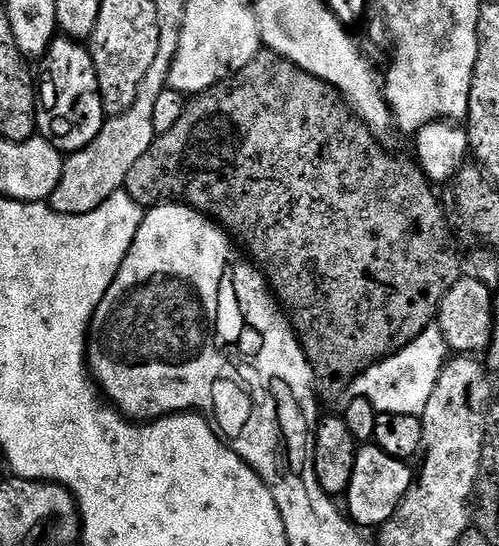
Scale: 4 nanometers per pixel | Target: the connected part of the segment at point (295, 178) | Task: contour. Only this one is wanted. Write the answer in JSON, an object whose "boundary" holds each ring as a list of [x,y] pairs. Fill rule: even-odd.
{"boundary":[[[257,54],[254,60],[250,60],[250,64],[246,64],[246,68],[232,75],[230,80],[219,82],[209,90],[189,97],[187,102],[188,107],[181,112],[180,119],[165,134],[163,131],[142,156],[142,160],[138,160],[134,168],[130,168],[130,176],[126,176],[123,189],[142,208],[166,203],[187,203],[192,209],[199,210],[201,214],[219,223],[237,243],[244,242],[249,256],[253,258],[249,259],[255,263],[261,275],[268,277],[269,284],[276,289],[275,297],[291,322],[308,363],[312,365],[314,386],[319,397],[324,399],[336,398],[339,394],[347,395],[350,384],[356,377],[389,353],[387,342],[396,348],[404,347],[400,330],[408,330],[408,326],[400,326],[400,322],[412,322],[412,318],[408,318],[408,314],[412,314],[412,282],[404,282],[408,274],[404,274],[400,258],[412,258],[412,249],[420,242],[416,234],[428,234],[429,231],[423,224],[439,224],[442,221],[441,215],[436,215],[440,210],[440,202],[432,195],[433,187],[415,165],[403,166],[402,163],[395,162],[376,143],[379,142],[377,135],[353,114],[351,106],[345,102],[344,95],[337,92],[336,87],[298,68],[280,54]]]}

